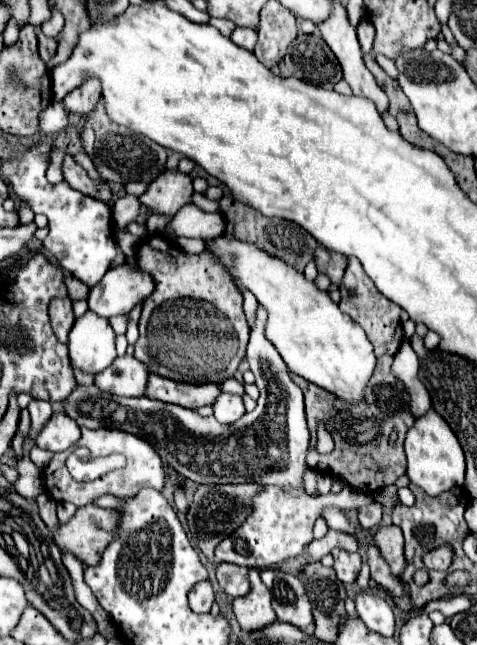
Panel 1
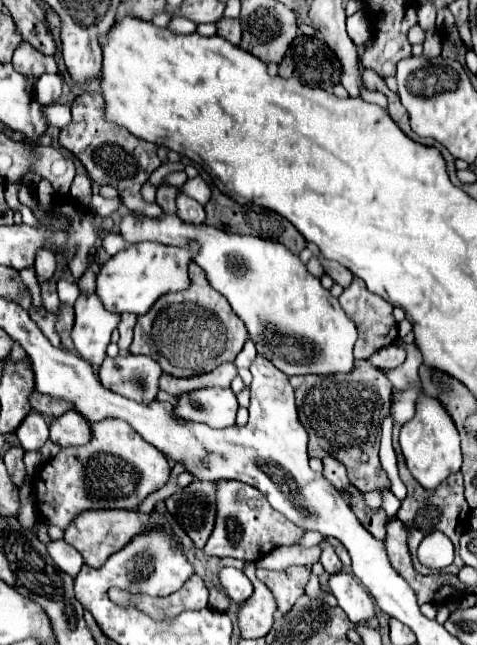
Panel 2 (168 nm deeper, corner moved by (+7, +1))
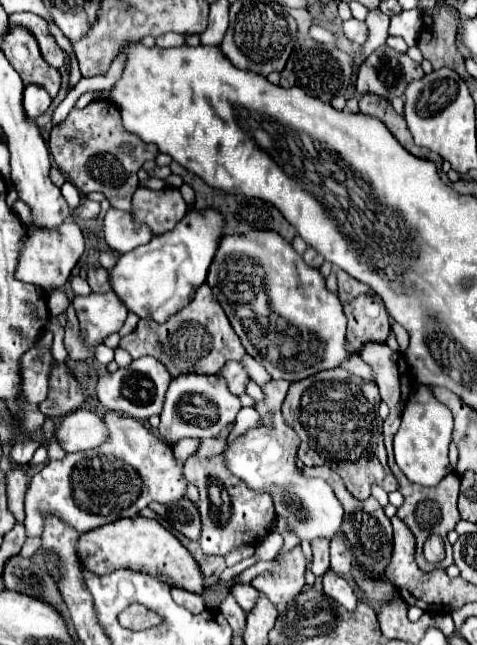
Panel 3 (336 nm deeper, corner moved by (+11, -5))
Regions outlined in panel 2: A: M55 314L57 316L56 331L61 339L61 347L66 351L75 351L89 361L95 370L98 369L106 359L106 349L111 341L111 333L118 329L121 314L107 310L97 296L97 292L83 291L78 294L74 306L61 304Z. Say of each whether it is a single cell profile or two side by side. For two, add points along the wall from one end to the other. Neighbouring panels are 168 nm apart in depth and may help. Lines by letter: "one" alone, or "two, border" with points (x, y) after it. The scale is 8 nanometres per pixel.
A: two, border (74, 306), (74, 323), (70, 336), (75, 350)

